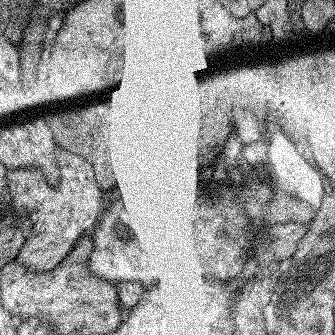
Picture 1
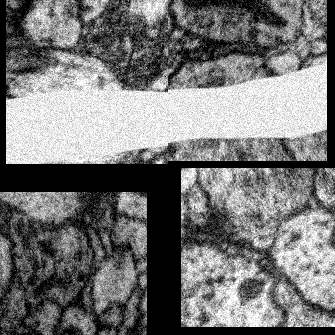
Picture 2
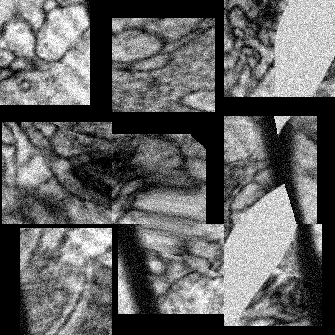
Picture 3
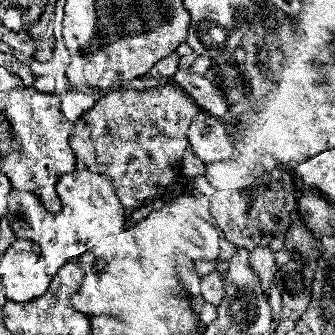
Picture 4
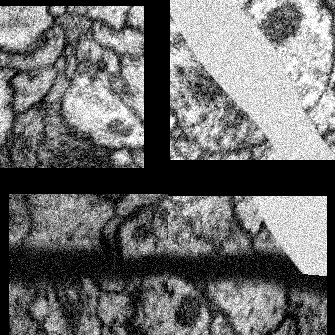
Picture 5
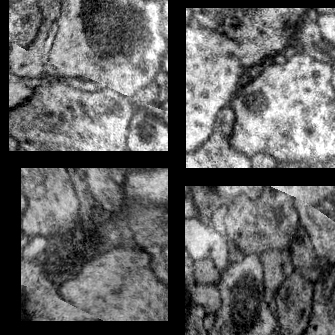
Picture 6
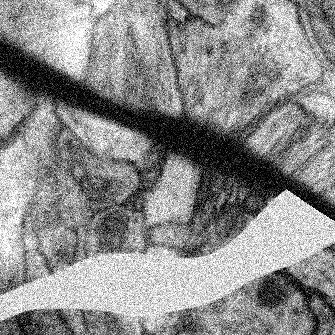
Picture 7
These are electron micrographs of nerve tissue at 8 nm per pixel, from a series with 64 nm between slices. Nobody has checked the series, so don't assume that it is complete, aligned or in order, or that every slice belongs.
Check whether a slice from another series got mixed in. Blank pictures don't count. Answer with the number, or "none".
3

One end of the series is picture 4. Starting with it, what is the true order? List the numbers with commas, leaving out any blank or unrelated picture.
4, 2, 6, 5, 7, 1

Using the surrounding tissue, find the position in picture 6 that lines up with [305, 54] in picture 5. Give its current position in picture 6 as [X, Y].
[74, 46]

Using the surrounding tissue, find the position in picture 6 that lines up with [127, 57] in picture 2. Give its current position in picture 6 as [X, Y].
[83, 249]

